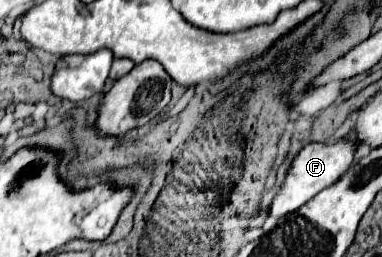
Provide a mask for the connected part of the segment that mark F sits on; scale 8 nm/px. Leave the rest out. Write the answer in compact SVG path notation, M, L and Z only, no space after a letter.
M337 140L335 144L307 144L291 162L283 188L281 192L273 198L271 206L269 206L269 216L281 218L289 212L295 212L297 208L301 208L303 204L307 204L315 194L319 194L323 188L335 184L335 180L339 180L339 176L343 176L343 172L347 172L347 168L351 168L353 158L357 154L357 144L351 140Z

